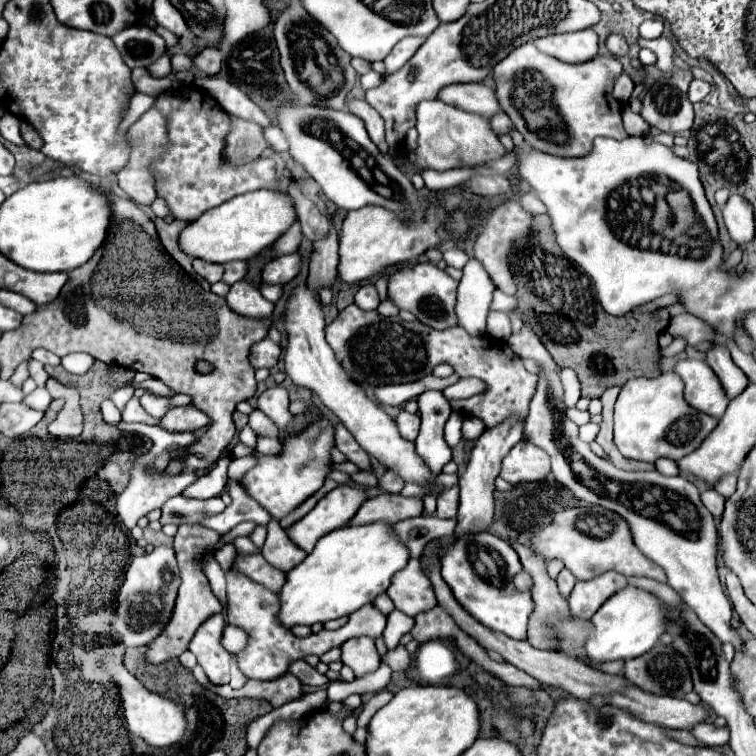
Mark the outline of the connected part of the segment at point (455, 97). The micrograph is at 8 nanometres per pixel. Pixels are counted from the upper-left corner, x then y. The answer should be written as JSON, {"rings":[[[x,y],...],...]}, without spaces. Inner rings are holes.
{"rings":[[[450,84],[444,90],[440,90],[438,100],[462,108],[466,112],[480,114],[484,118],[492,118],[498,110],[500,104],[496,100],[496,92],[486,86],[486,84]]]}

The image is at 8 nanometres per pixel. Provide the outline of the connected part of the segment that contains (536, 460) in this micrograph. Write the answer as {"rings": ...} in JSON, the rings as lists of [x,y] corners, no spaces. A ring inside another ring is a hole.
{"rings":[[[522,440],[504,458],[500,476],[510,484],[518,484],[524,480],[540,482],[546,478],[548,472],[550,472],[550,456],[532,442]]]}

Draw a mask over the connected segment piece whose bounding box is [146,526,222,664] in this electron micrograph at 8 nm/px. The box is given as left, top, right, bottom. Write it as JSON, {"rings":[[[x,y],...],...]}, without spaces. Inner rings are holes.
{"rings":[[[180,526],[178,528],[178,532],[174,536],[174,550],[176,550],[178,564],[180,564],[182,584],[180,584],[180,592],[178,592],[178,600],[176,600],[174,612],[172,612],[172,618],[166,624],[168,628],[164,628],[164,632],[152,644],[148,644],[146,660],[150,664],[160,664],[160,662],[166,662],[174,656],[180,656],[188,648],[196,628],[204,620],[208,620],[208,616],[222,612],[222,604],[212,594],[210,582],[208,582],[206,574],[202,572],[202,558],[206,554],[210,554],[218,542],[220,542],[220,534],[212,528],[206,528],[206,526]]]}

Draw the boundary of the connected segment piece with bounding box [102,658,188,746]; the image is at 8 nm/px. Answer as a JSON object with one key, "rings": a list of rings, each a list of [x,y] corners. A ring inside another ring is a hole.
{"rings":[[[104,658],[102,664],[110,670],[112,682],[116,686],[120,686],[120,698],[124,702],[124,716],[128,720],[130,732],[144,738],[150,746],[172,746],[172,744],[178,744],[184,738],[188,722],[186,722],[186,712],[184,712],[182,704],[150,692],[138,678],[134,678],[124,668],[120,658]]]}

